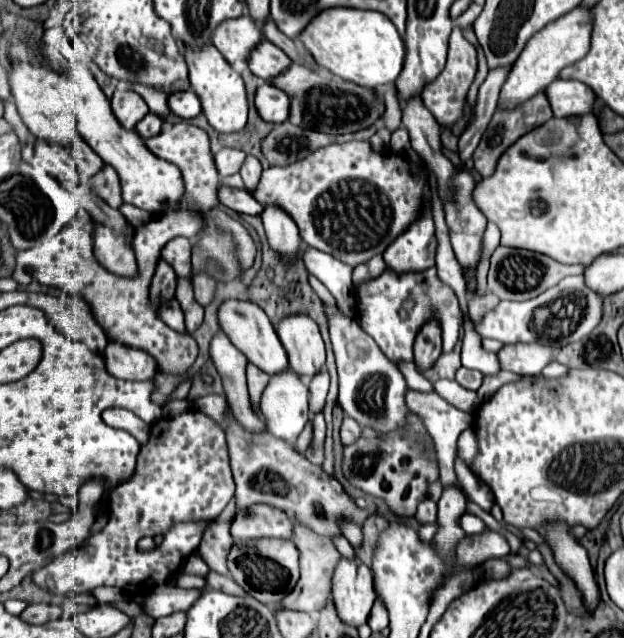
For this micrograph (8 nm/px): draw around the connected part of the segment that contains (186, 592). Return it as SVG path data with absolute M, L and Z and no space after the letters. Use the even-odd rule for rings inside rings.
M159 585L153 591L153 595L147 597L145 613L159 619L159 617L167 617L169 613L187 611L199 595L201 595L201 591L197 591L197 589L181 589L181 587Z

